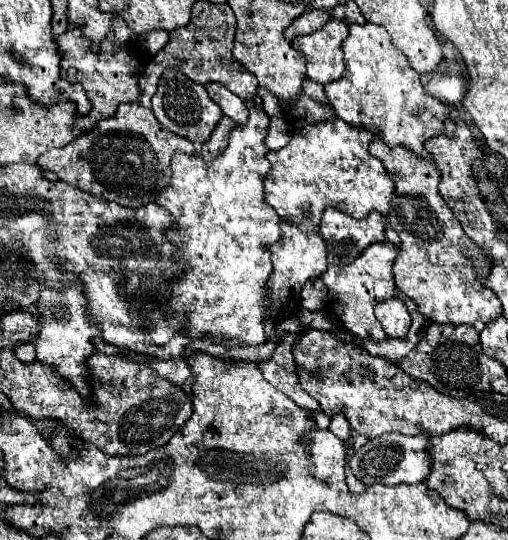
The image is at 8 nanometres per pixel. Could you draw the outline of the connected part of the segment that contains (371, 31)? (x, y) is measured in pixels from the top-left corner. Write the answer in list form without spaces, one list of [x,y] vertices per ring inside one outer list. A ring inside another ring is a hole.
[[[364,23],[350,25],[348,29],[350,35],[342,43],[346,65],[344,75],[324,87],[336,115],[350,125],[362,125],[370,131],[378,131],[390,147],[402,145],[420,157],[430,157],[424,149],[424,141],[436,137],[438,133],[452,133],[456,127],[446,117],[446,105],[424,91],[420,75],[410,67],[406,55],[392,45],[384,27]],[[414,107],[420,109],[418,117],[410,113]]]

